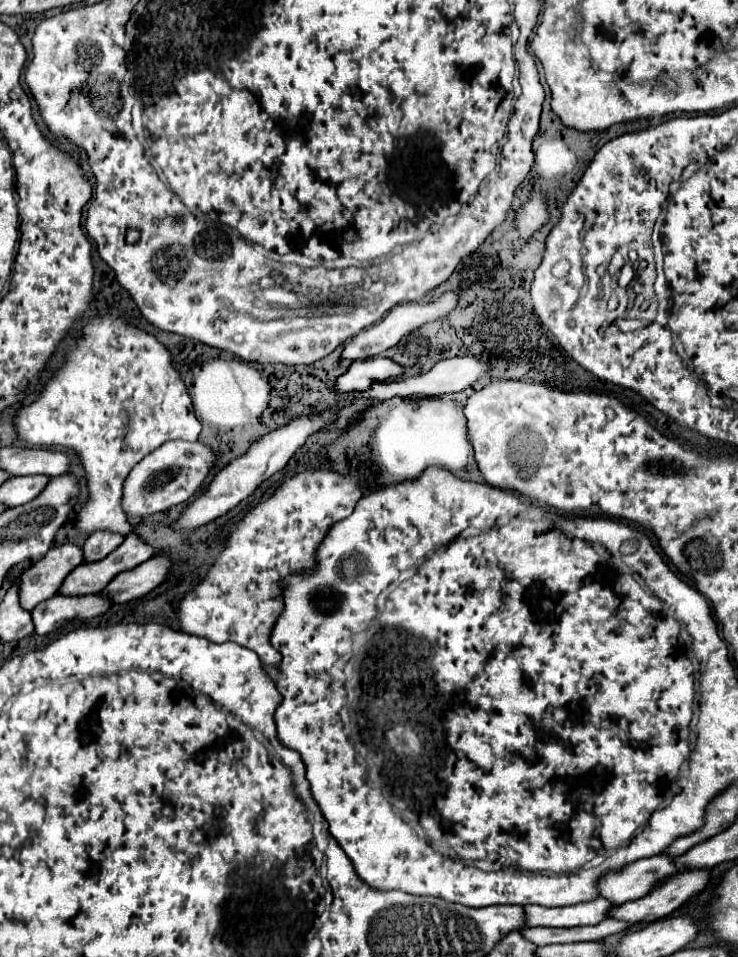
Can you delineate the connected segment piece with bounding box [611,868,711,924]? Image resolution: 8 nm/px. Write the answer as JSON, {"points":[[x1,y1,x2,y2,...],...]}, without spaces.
{"points":[[689,870,665,880,645,898,625,902,611,910,611,916,625,922,655,922,681,908,695,894,703,892,711,880,709,870]]}

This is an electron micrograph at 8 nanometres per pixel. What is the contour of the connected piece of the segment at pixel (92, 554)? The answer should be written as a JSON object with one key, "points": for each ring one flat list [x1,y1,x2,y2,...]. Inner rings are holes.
{"points":[[97,530,97,532,93,532,87,538,87,542,83,544,85,562,103,560,109,552,113,552,117,546,121,546,123,540,125,540,125,536,121,536,117,532,109,532,109,530]]}

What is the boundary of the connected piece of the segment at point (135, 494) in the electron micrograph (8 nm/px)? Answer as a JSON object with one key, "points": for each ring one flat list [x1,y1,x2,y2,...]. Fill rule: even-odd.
{"points":[[169,440,157,450,153,450,145,460,141,460,125,480,123,510,135,516,149,516,171,506,191,500,203,486,209,472,215,468,217,452,203,442,189,440]]}

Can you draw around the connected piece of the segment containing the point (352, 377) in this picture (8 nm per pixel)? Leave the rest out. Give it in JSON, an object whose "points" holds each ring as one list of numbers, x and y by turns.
{"points":[[371,358,353,362,351,368,337,380,339,392,365,392,373,384,381,384,389,378,397,378,405,372,405,368,389,358]]}

